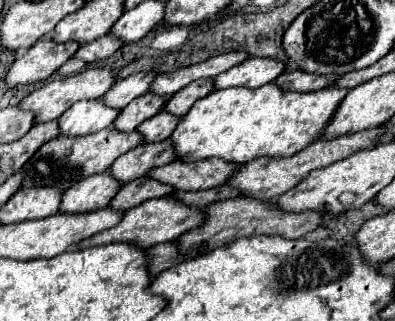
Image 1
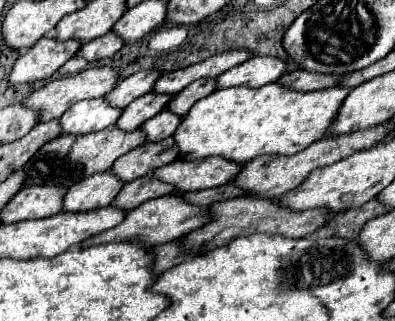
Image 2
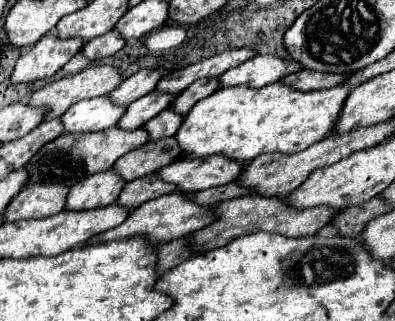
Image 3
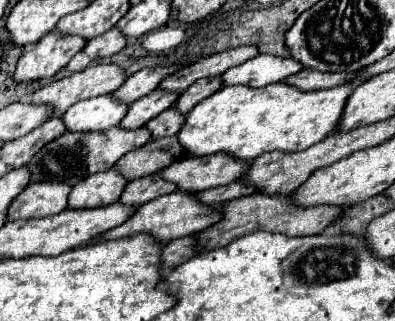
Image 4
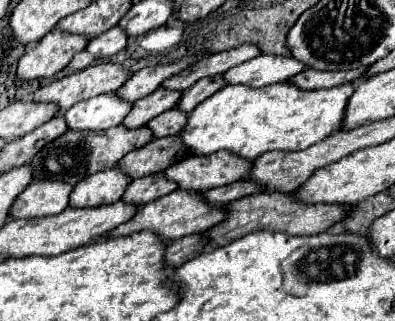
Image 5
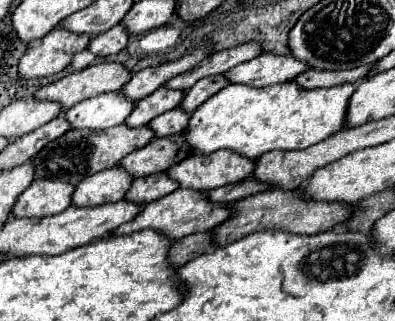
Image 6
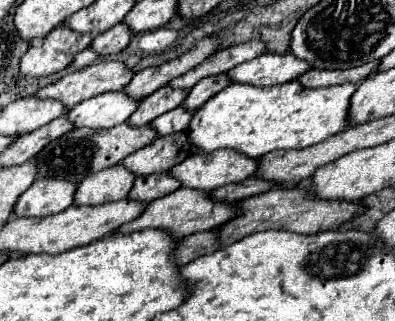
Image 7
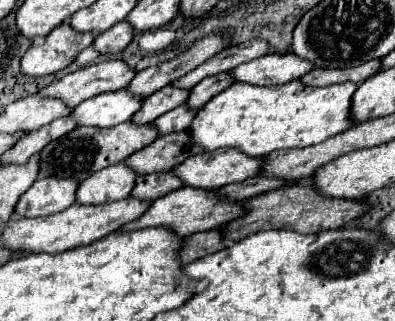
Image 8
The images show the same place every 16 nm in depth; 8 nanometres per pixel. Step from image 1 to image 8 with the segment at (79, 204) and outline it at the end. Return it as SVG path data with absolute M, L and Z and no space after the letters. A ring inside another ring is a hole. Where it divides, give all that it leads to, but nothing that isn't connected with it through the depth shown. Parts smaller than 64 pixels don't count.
M114 164L110 168L104 168L92 176L88 176L84 182L80 182L76 190L76 204L104 204L108 200L94 200L94 198L110 198L122 200L130 194L134 186L136 174L126 164Z

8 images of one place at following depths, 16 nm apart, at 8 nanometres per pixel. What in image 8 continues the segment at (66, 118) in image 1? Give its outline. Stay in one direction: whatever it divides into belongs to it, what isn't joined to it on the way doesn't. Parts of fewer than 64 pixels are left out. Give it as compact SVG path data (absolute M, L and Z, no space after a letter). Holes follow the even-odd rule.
M124 90L104 92L90 100L80 102L70 118L76 120L78 126L94 126L94 128L112 128L130 120L130 116L140 108L142 98L130 96Z

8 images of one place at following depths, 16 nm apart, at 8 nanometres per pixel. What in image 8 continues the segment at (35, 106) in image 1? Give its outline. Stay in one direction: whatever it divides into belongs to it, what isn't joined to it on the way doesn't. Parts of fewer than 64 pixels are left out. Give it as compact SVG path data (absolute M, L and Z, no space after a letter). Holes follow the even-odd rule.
M104 60L92 66L80 68L72 74L66 74L64 78L42 88L38 94L48 98L58 98L66 106L74 108L76 104L92 96L126 88L134 78L134 74L136 72L120 60Z

